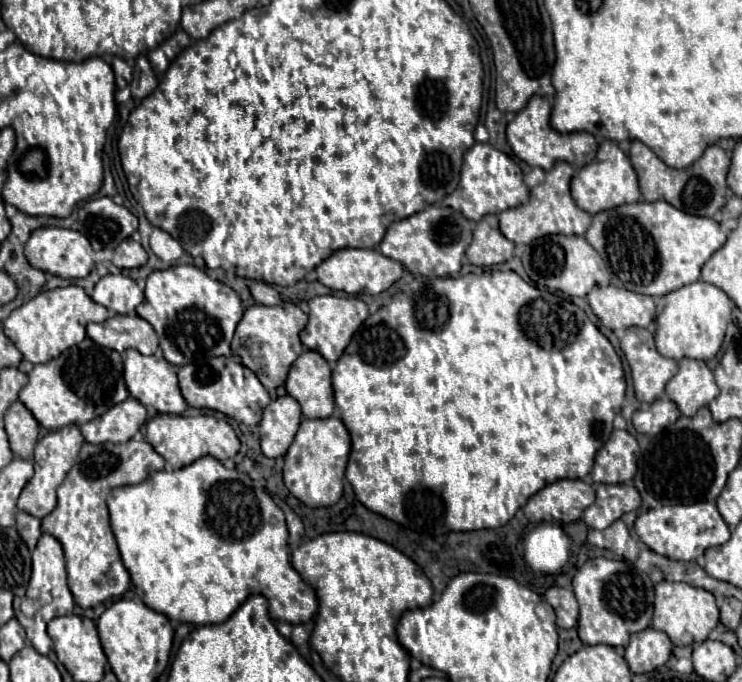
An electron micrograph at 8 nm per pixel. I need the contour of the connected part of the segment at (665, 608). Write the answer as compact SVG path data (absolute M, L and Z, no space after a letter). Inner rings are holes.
M661 581L655 585L655 613L653 613L653 629L663 631L669 635L673 645L687 645L687 635L693 643L703 643L709 633L719 623L719 609L715 603L715 597L705 591L697 589L689 583L673 583L673 581Z

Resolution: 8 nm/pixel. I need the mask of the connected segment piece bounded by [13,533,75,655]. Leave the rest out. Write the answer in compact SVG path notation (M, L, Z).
M43 533L31 557L33 557L33 567L30 581L25 595L14 597L14 616L21 623L21 627L25 627L27 639L31 641L35 651L41 655L47 655L51 651L51 645L53 645L51 637L47 635L47 623L53 617L67 615L69 611L73 611L75 603L73 603L73 595L67 587L67 571L65 571L65 559L63 559L61 543L53 535Z

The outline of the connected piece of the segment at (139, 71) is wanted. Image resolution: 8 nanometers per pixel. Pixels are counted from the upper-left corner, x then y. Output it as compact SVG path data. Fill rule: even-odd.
M139 55L135 61L135 69L133 69L133 81L129 85L131 93L135 99L143 99L145 95L153 93L157 87L157 77L155 71L149 63L149 59L145 55Z

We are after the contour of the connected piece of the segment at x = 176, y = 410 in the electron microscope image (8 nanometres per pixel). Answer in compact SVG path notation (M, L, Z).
M125 351L123 355L123 365L125 365L125 371L123 371L123 377L125 377L125 383L127 383L127 389L129 389L129 395L133 399L137 399L139 403L143 403L145 407L155 407L159 413L173 413L173 415L179 415L187 409L187 403L179 391L179 383L177 383L177 367L171 365L169 361L165 361L161 355L141 355L139 351Z

